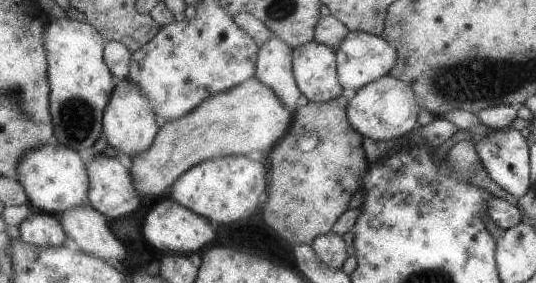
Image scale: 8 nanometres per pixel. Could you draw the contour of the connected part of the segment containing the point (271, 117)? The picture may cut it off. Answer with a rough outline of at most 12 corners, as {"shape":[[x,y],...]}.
{"shape":[[253,76],[162,126],[128,162],[168,195],[204,161],[274,150],[296,111]]}

